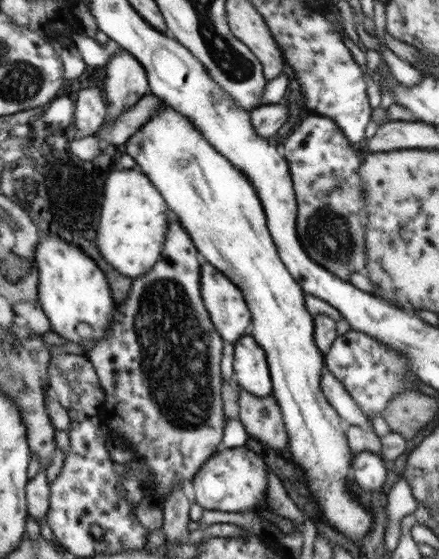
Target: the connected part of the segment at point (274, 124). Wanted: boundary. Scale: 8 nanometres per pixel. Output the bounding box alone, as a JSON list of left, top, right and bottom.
[250,101,289,139]

